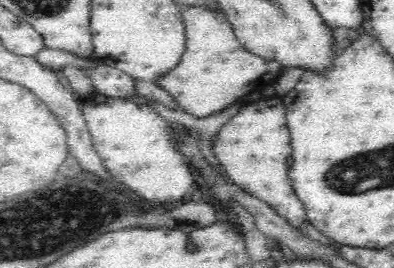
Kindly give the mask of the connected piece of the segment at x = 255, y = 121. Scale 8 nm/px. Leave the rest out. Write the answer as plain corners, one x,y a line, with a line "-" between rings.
277,96
261,97
240,109
212,138
213,153
219,165
235,184
267,203
275,213
299,229
306,221
303,204
296,199
288,183
288,129
283,100

